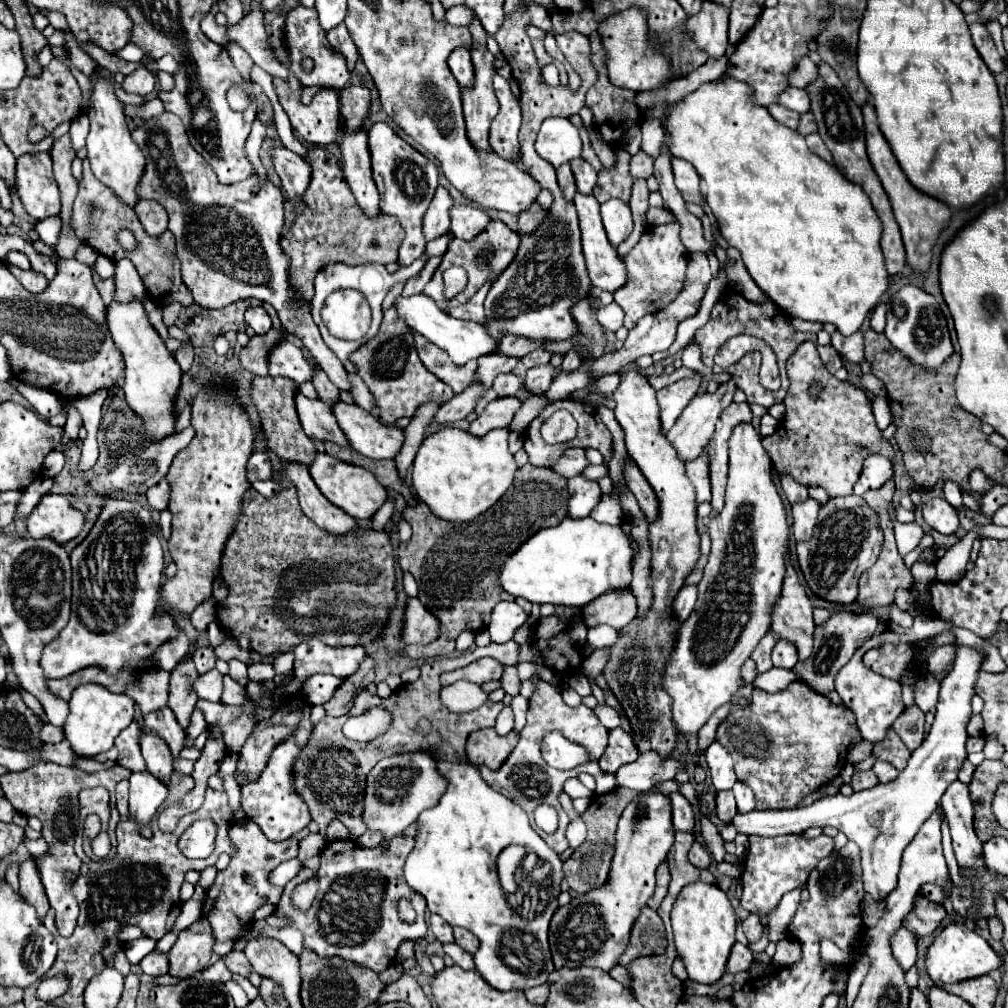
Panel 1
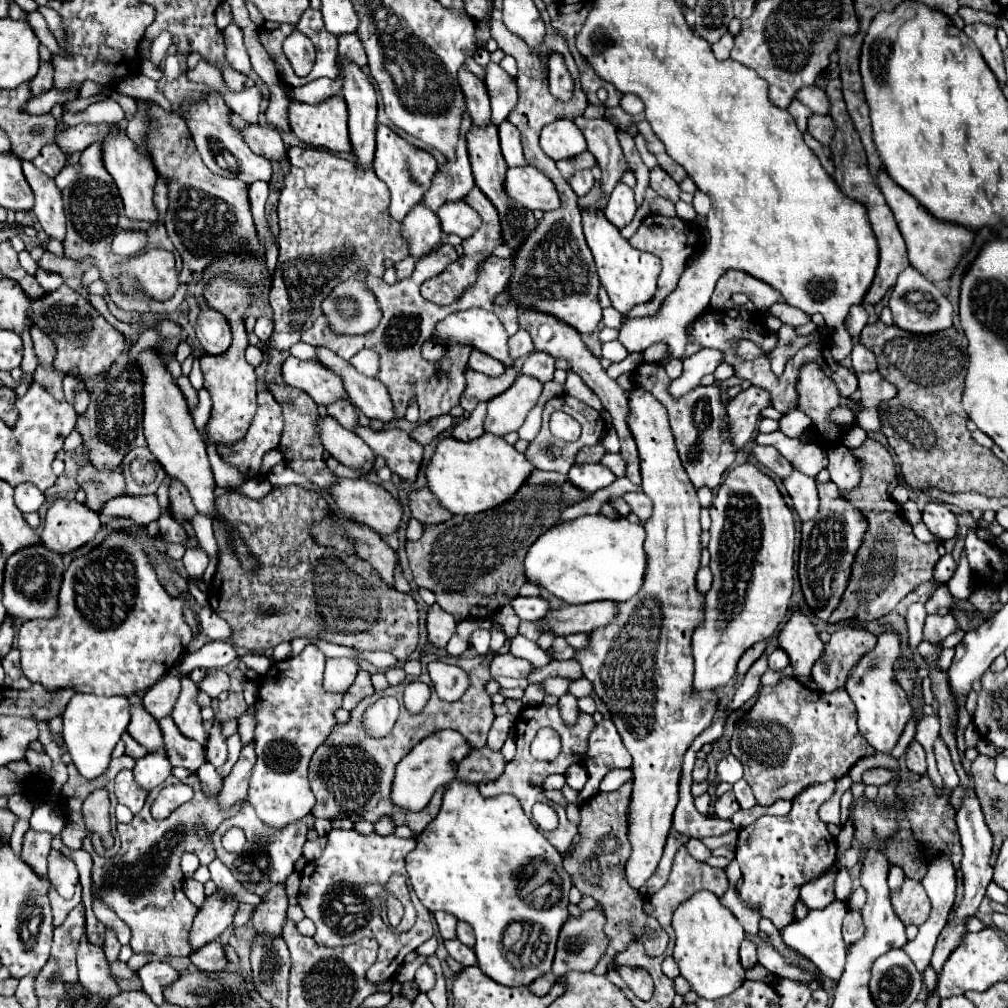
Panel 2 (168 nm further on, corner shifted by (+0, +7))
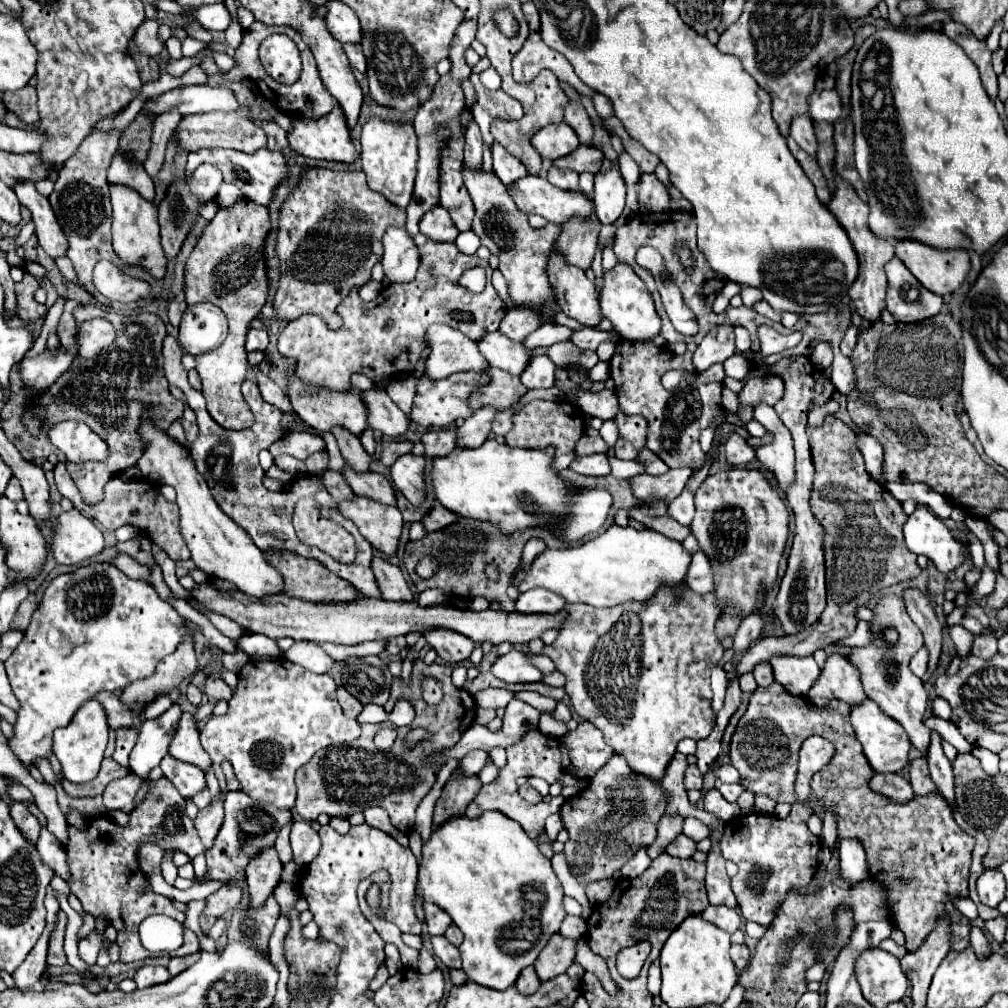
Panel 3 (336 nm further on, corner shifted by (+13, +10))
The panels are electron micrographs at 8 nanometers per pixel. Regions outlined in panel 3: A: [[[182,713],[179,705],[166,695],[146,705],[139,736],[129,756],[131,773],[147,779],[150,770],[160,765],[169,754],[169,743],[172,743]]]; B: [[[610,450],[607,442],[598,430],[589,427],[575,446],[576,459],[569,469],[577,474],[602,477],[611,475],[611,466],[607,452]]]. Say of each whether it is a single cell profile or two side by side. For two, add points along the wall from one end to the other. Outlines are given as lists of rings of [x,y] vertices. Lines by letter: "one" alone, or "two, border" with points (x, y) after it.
A: two, border (173, 703), (159, 715), (144, 719)
B: two, border (605, 453), (597, 452), (577, 457)

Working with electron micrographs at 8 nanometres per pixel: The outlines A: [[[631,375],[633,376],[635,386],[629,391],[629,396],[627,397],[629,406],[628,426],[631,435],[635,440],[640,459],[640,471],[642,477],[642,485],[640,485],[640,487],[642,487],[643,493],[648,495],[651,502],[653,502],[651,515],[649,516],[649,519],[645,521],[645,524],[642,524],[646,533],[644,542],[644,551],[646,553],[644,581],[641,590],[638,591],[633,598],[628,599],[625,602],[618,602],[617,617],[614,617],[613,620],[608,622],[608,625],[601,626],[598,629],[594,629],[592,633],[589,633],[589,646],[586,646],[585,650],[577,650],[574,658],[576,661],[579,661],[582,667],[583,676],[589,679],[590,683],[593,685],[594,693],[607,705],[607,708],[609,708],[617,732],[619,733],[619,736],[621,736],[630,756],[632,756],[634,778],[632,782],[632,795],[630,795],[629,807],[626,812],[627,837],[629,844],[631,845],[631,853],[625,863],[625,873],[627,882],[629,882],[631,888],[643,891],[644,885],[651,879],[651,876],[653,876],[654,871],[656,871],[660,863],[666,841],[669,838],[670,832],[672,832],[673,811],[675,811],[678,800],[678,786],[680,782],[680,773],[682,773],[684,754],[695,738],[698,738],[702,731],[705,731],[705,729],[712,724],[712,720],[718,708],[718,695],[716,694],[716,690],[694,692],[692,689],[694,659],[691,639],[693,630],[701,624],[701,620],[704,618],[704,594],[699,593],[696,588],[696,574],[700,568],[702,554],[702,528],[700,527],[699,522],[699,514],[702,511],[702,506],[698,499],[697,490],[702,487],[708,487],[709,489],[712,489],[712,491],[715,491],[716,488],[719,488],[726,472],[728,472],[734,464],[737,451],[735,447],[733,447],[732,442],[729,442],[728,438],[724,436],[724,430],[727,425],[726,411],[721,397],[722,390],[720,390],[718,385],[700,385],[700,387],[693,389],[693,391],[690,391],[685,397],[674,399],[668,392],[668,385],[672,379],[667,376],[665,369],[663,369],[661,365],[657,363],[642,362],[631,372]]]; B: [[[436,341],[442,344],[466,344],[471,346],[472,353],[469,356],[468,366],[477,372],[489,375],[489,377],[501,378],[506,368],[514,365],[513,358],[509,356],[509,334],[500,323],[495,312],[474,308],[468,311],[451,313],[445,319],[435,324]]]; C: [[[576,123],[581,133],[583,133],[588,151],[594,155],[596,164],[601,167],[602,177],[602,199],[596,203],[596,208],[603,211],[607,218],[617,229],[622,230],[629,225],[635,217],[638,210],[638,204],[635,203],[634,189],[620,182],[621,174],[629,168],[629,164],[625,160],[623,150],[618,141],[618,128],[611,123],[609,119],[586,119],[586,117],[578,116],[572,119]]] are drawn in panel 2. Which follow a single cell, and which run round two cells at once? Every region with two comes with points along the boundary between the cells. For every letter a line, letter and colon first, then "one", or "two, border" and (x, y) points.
A: two, border (635, 386), (637, 385), (650, 392), (666, 410), (677, 456), (685, 474), (696, 490)
B: two, border (472, 350), (489, 354), (506, 367)
C: two, border (619, 182), (608, 195), (603, 210)

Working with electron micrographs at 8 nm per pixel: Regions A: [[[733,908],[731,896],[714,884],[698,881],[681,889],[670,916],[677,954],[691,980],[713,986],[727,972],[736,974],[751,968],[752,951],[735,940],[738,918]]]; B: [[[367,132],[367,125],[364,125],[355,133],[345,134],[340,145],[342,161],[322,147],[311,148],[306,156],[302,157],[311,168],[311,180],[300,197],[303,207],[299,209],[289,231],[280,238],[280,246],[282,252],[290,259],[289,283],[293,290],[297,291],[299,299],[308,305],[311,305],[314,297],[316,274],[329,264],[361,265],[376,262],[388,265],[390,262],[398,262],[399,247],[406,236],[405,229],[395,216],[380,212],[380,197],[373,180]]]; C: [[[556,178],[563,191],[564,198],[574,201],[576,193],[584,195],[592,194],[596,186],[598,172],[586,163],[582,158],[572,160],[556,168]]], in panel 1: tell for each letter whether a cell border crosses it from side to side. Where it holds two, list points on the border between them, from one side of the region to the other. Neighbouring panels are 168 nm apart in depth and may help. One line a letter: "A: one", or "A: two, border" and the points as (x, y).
A: two, border (736, 941), (728, 955), (725, 965), (726, 972)
B: two, border (341, 161), (342, 174), (356, 203), (370, 216), (379, 212)
C: two, border (570, 163), (575, 187), (578, 192)

